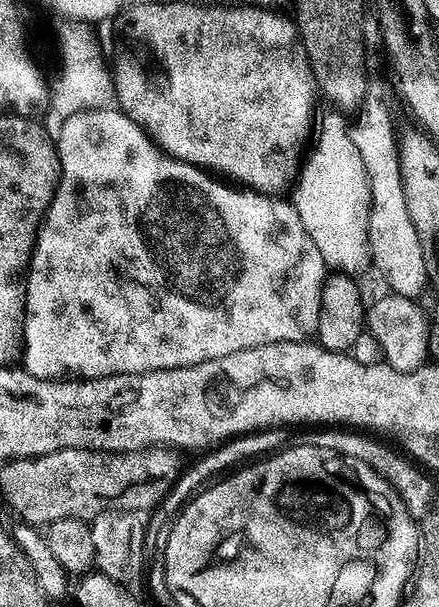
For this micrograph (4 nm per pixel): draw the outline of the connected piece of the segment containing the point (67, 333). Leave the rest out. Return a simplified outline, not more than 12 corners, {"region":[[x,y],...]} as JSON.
{"region":[[72,114],[26,273],[45,380],[315,335],[293,203]]}

